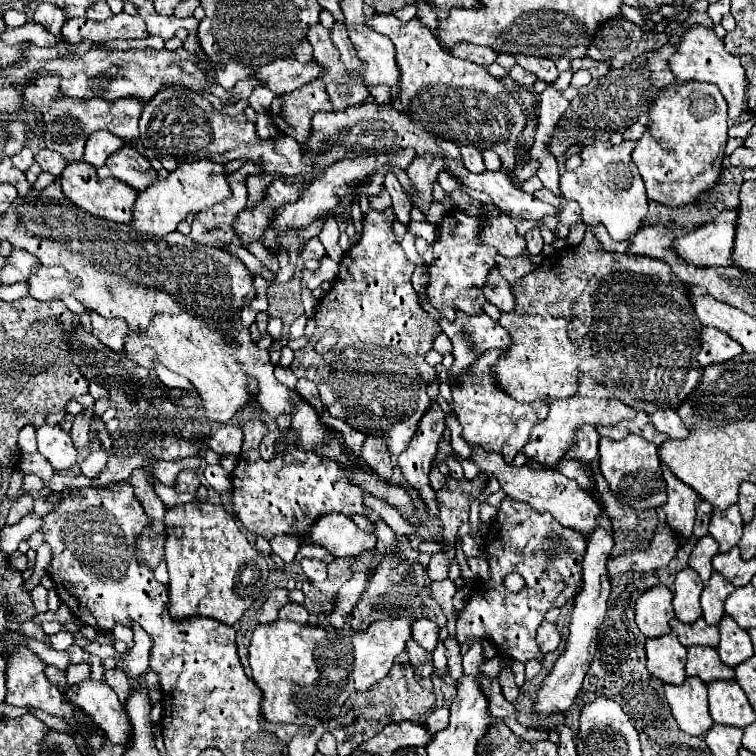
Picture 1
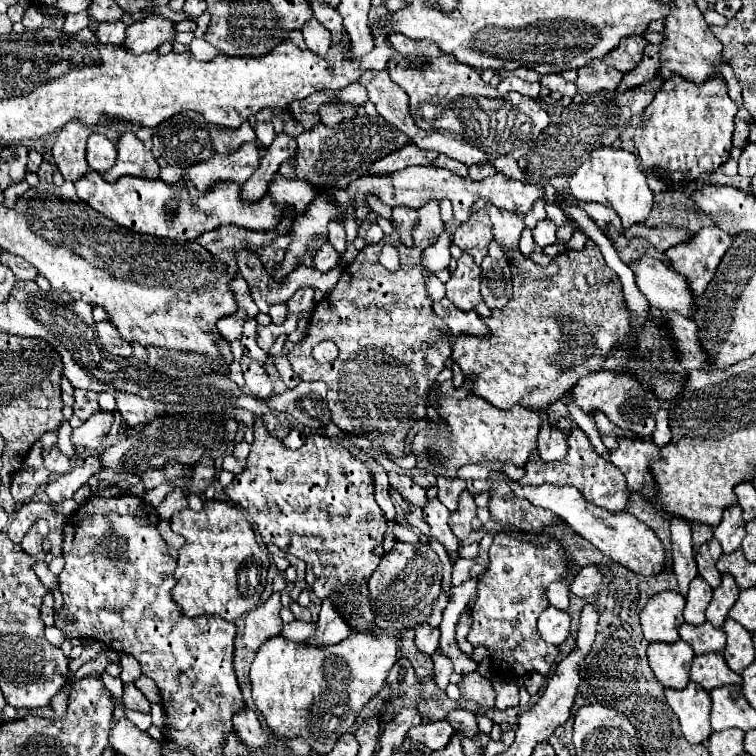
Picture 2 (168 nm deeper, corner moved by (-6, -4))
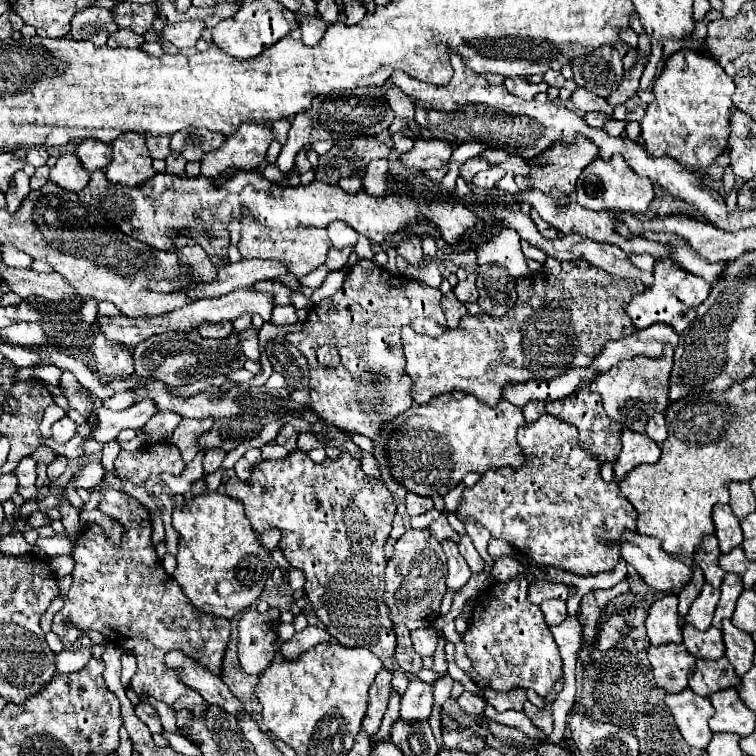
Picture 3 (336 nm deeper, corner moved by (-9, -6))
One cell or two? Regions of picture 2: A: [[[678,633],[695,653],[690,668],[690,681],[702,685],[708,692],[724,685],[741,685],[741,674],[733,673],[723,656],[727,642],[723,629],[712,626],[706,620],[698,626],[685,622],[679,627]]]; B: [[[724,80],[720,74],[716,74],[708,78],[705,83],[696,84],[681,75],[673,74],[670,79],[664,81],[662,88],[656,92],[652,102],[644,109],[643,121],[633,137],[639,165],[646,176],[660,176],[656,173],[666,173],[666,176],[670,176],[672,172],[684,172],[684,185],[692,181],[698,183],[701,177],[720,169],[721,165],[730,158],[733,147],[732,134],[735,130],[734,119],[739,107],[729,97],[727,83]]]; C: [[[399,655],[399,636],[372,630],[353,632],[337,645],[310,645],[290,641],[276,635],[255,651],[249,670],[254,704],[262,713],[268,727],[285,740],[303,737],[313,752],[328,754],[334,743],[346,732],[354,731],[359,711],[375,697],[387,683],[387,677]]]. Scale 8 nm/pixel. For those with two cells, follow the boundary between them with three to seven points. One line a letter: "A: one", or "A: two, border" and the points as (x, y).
A: two, border (722, 654), (711, 651), (695, 655)
B: one
C: one

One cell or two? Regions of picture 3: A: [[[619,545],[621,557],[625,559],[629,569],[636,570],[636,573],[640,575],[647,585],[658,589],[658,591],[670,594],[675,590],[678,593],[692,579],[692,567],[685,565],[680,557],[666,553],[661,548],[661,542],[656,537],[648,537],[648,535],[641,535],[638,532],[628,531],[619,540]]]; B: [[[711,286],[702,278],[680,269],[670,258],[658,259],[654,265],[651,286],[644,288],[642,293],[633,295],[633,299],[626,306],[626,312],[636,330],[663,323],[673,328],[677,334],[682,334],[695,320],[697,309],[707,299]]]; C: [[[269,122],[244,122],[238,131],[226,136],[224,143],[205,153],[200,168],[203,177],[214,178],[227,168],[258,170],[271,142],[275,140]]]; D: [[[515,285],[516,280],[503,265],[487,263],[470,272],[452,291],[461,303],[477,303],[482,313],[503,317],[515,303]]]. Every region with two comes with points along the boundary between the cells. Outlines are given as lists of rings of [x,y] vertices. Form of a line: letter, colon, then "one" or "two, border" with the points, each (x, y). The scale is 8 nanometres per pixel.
A: one
B: one
C: one
D: two, border (475, 272), (475, 285), (478, 295), (476, 302)

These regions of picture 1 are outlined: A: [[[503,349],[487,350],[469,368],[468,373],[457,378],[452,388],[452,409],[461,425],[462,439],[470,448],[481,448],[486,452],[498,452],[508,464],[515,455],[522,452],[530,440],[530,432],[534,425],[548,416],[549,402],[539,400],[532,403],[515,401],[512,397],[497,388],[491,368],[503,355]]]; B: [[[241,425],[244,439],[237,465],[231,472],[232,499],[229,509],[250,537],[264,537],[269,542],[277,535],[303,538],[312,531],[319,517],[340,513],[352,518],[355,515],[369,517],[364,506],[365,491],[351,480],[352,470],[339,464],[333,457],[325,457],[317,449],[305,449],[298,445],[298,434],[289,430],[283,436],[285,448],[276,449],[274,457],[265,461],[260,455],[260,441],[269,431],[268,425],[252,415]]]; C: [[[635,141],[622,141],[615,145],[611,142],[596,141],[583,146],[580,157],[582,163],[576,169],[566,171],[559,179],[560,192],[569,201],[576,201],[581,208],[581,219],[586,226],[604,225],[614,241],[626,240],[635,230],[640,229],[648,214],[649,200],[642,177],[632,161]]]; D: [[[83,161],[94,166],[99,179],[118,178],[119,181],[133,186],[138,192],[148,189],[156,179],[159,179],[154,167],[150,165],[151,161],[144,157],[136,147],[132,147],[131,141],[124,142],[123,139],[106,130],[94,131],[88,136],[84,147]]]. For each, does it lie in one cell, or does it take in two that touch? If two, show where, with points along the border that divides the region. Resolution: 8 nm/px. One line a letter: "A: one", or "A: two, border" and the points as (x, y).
A: one
B: one
C: one
D: two, border (124, 142), (110, 156), (96, 169)

